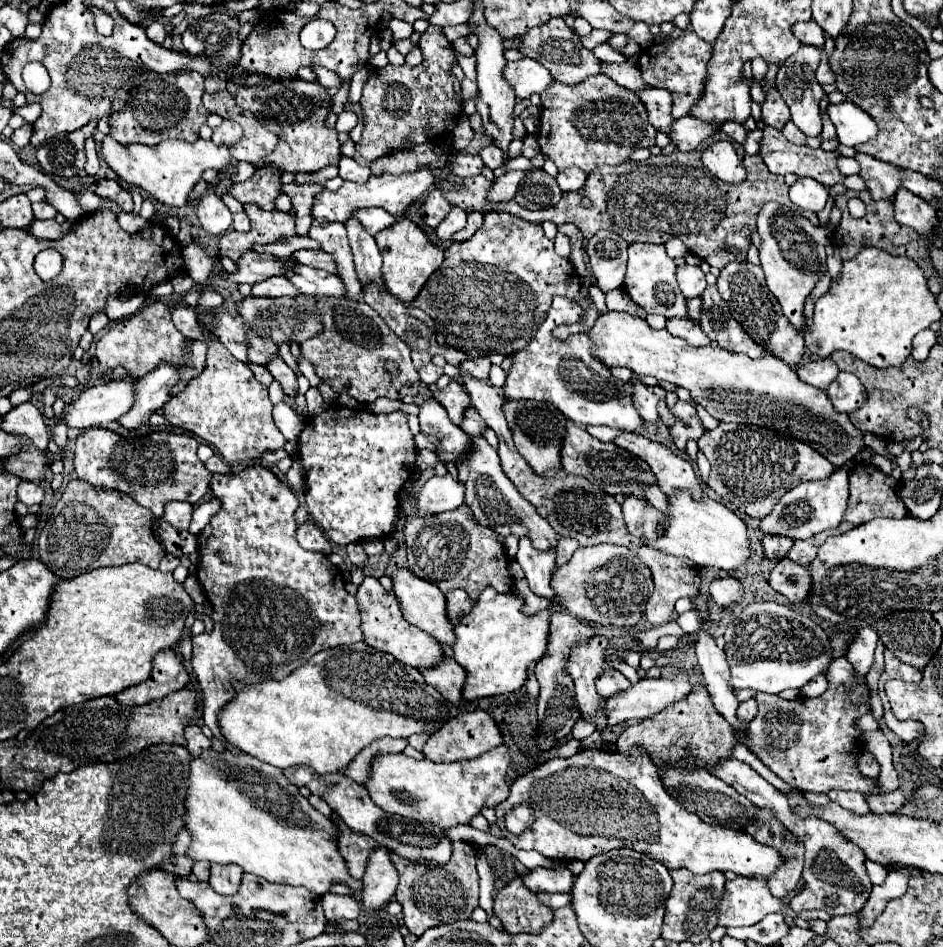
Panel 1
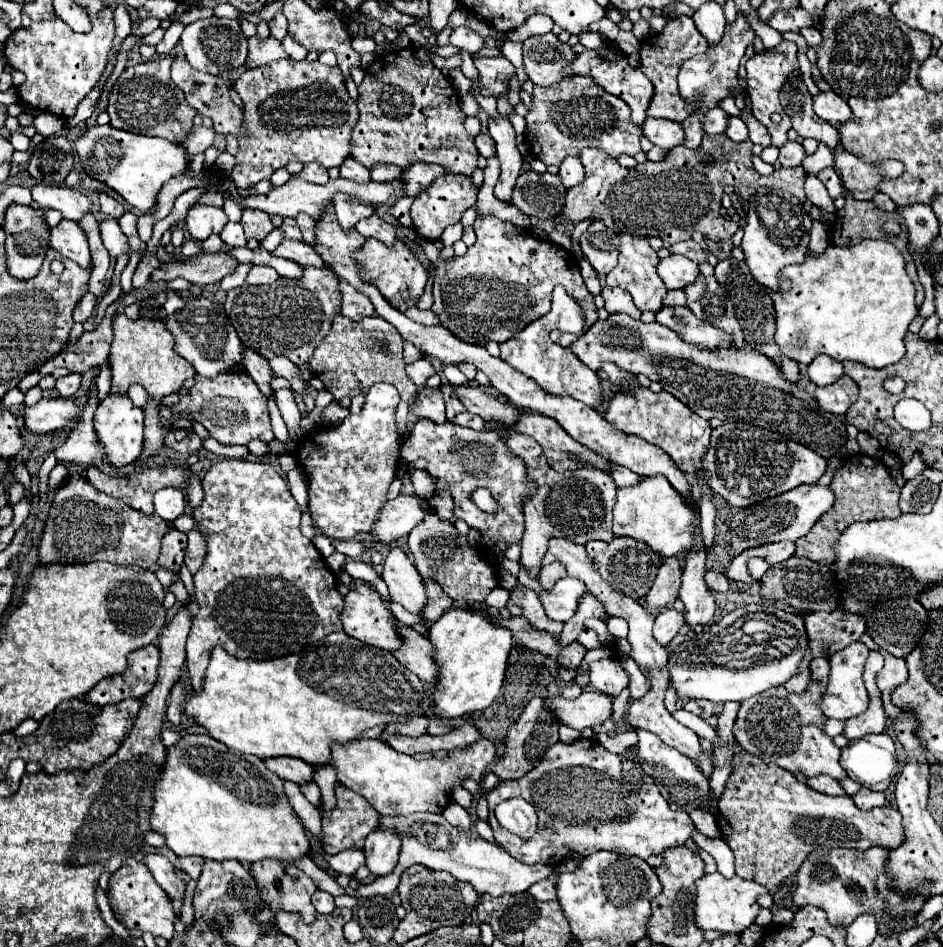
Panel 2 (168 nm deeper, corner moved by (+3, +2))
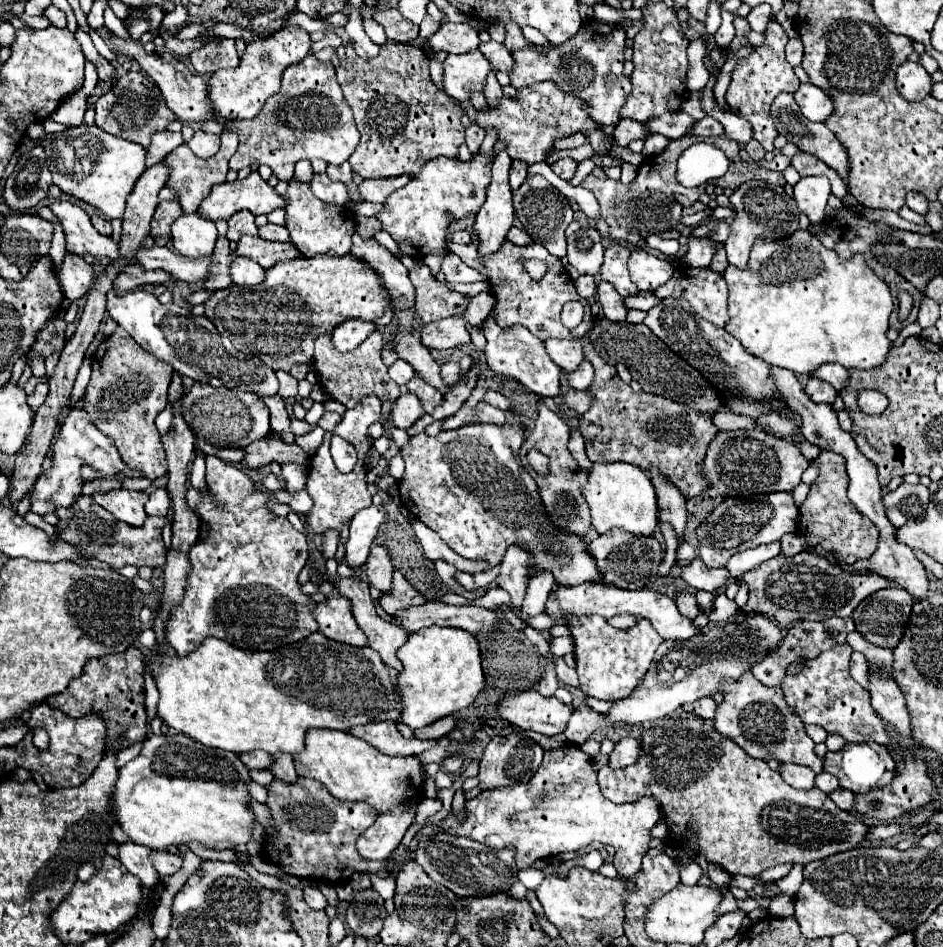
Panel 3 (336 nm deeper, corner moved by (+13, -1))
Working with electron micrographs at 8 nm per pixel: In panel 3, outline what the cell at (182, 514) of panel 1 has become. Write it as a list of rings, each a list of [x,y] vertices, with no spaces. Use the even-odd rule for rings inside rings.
[[[158,488],[150,494],[146,502],[146,512],[148,516],[168,516],[170,512],[170,496],[166,488]]]

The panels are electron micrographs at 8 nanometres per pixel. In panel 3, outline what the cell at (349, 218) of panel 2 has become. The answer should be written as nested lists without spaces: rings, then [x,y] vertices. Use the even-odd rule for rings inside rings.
[[[312,174],[310,180],[310,190],[314,192],[314,196],[318,196],[320,200],[328,202],[328,204],[336,204],[336,206],[346,206],[350,202],[348,198],[348,190],[342,182],[334,182],[328,178],[328,174]]]

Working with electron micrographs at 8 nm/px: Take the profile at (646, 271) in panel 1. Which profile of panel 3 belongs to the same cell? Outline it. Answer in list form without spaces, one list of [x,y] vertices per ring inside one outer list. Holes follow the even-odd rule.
[[[612,244],[604,250],[604,264],[600,268],[602,280],[610,282],[620,296],[632,296],[638,292],[634,282],[630,282],[630,274],[626,270],[628,256],[630,256],[630,250],[618,244]]]

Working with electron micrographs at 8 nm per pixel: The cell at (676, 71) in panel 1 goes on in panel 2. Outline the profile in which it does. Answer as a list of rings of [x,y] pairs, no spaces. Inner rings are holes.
[[[676,17],[668,19],[664,31],[660,35],[648,35],[642,39],[640,45],[640,69],[642,73],[652,81],[654,85],[654,97],[648,107],[650,117],[664,117],[670,121],[684,121],[684,115],[688,115],[688,107],[684,107],[680,93],[678,93],[678,81],[676,75],[684,63],[684,59],[690,59],[698,53],[704,53],[708,49],[708,41],[700,35],[694,21],[690,17]]]

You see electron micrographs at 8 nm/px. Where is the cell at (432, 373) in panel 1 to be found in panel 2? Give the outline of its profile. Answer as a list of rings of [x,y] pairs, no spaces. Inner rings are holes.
[[[418,359],[416,363],[406,365],[406,373],[408,373],[408,377],[410,377],[418,387],[424,387],[424,385],[426,385],[426,379],[432,377],[436,371],[434,371],[434,367],[432,367],[430,361]]]

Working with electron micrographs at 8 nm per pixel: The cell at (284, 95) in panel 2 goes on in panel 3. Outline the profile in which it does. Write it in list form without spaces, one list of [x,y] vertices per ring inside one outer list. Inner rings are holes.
[[[312,54],[304,62],[284,70],[280,92],[266,100],[266,106],[256,118],[230,122],[226,130],[234,130],[240,138],[238,150],[230,158],[232,170],[266,164],[278,180],[290,180],[294,164],[302,158],[322,158],[324,162],[338,166],[352,156],[360,142],[352,110],[336,82],[334,66],[330,62],[318,62]]]

